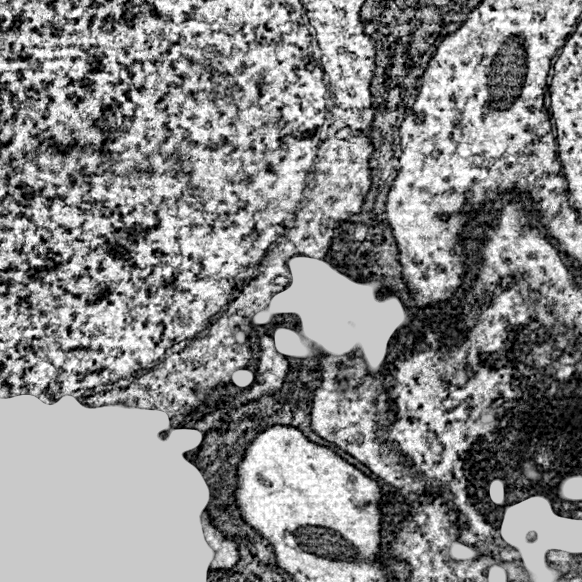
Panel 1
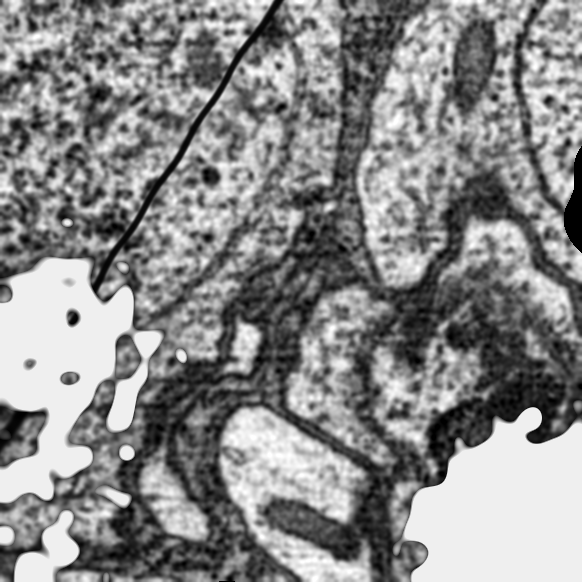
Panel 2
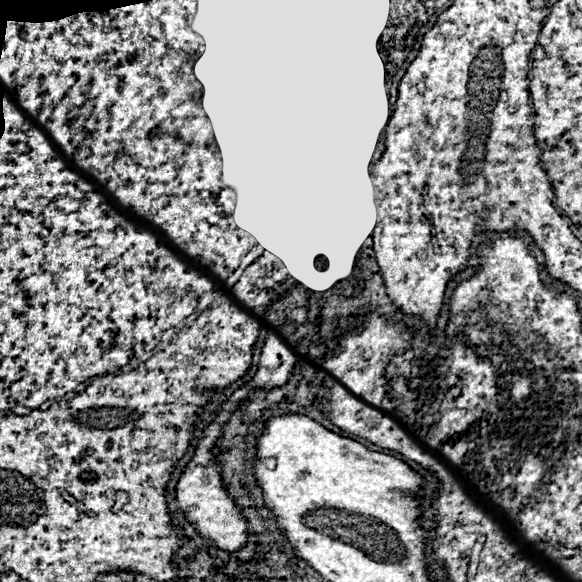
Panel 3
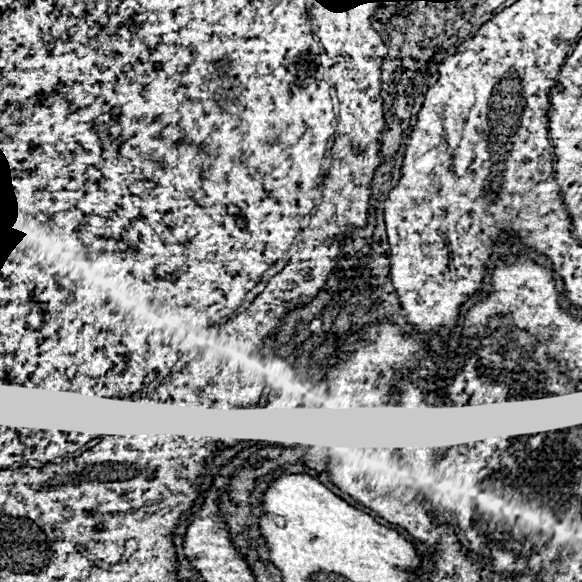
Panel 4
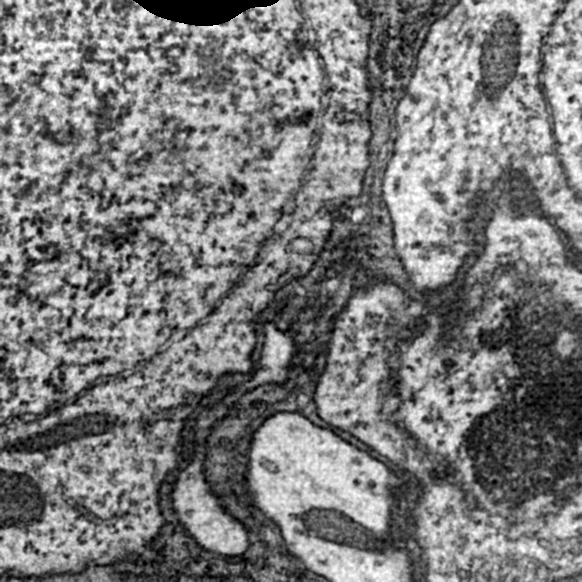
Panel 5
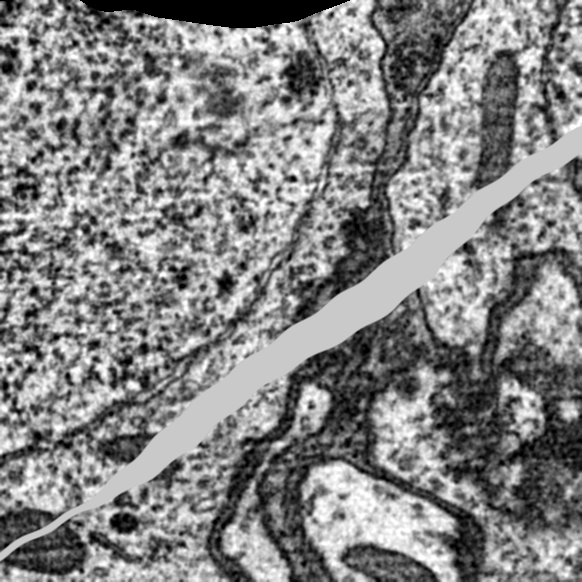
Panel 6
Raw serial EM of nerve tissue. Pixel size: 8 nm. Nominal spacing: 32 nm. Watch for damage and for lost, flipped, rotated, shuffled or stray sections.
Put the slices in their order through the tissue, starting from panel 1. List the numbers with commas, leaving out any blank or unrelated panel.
1, 5, 2, 4, 3, 6

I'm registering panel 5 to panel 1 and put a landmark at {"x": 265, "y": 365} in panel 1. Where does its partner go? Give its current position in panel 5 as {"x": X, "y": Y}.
{"x": 266, "y": 350}

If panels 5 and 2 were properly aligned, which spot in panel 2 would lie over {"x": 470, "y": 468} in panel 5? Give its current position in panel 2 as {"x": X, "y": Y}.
{"x": 433, "y": 465}

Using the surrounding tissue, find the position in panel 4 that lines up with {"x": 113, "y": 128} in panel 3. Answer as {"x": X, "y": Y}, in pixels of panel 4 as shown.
{"x": 141, "y": 134}

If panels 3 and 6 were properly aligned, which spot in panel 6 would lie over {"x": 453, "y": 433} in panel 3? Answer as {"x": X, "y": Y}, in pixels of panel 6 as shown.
{"x": 507, "y": 454}

